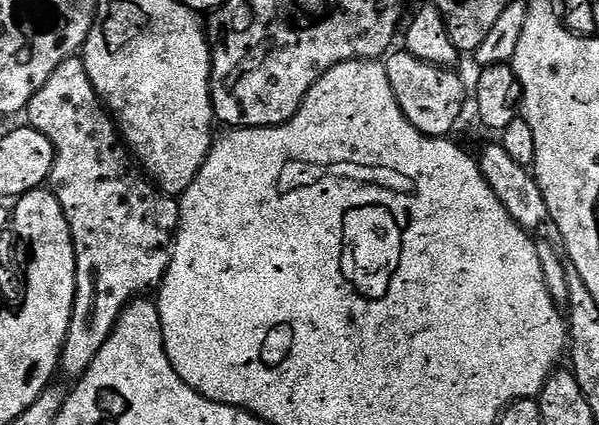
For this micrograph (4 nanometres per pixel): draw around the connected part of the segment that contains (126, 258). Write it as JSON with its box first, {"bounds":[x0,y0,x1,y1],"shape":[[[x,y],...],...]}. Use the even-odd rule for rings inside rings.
{"bounds":[25,58,179,377],"shape":[[[82,58],[66,59],[53,69],[52,76],[29,101],[25,118],[30,127],[49,137],[55,150],[49,183],[57,201],[63,206],[75,246],[75,304],[63,345],[61,371],[62,374],[78,377],[87,372],[127,304],[150,292],[147,291],[150,287],[151,290],[158,288],[163,282],[163,274],[171,260],[173,236],[179,228],[179,205],[174,198],[164,195],[152,185],[148,176],[133,162],[128,148],[121,142],[116,120],[89,81]]]}

